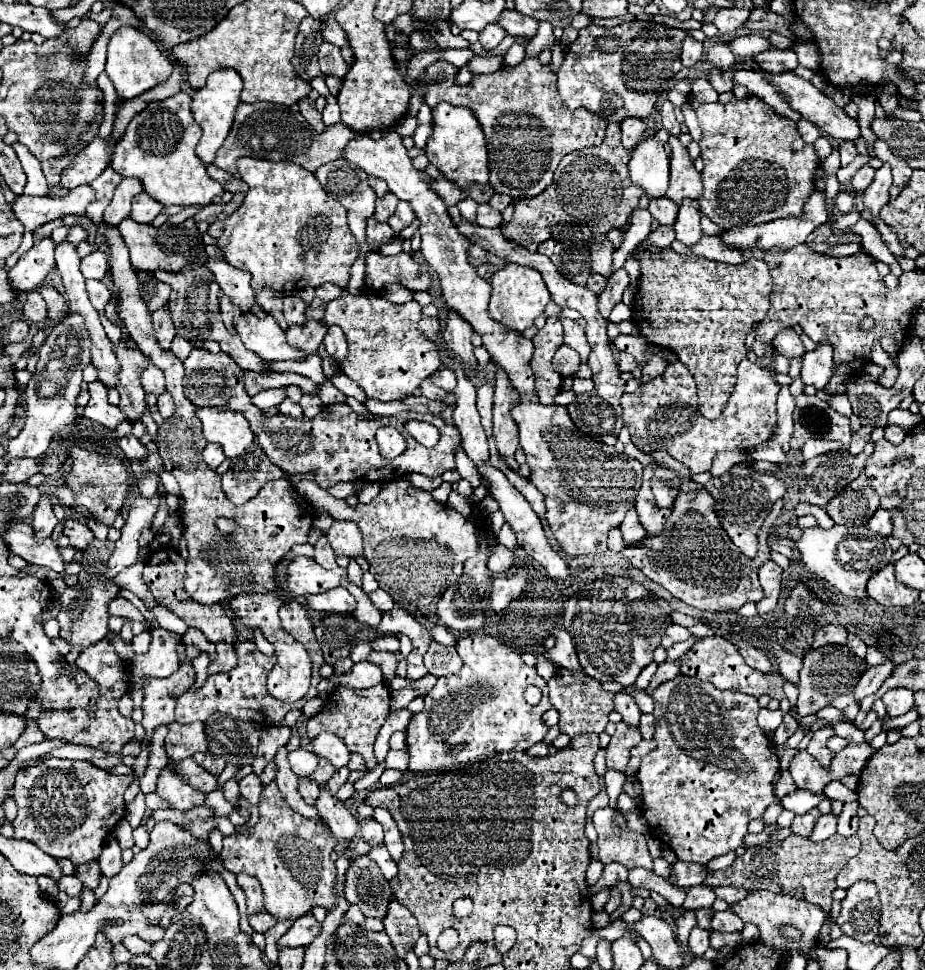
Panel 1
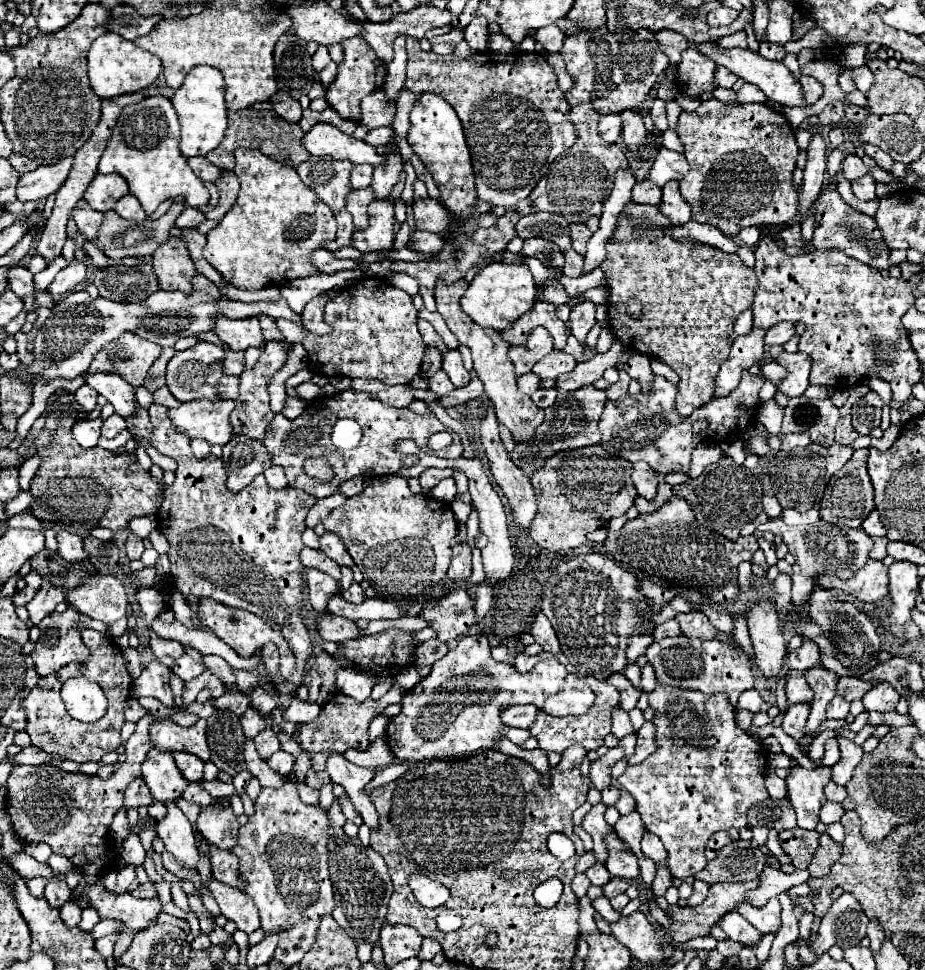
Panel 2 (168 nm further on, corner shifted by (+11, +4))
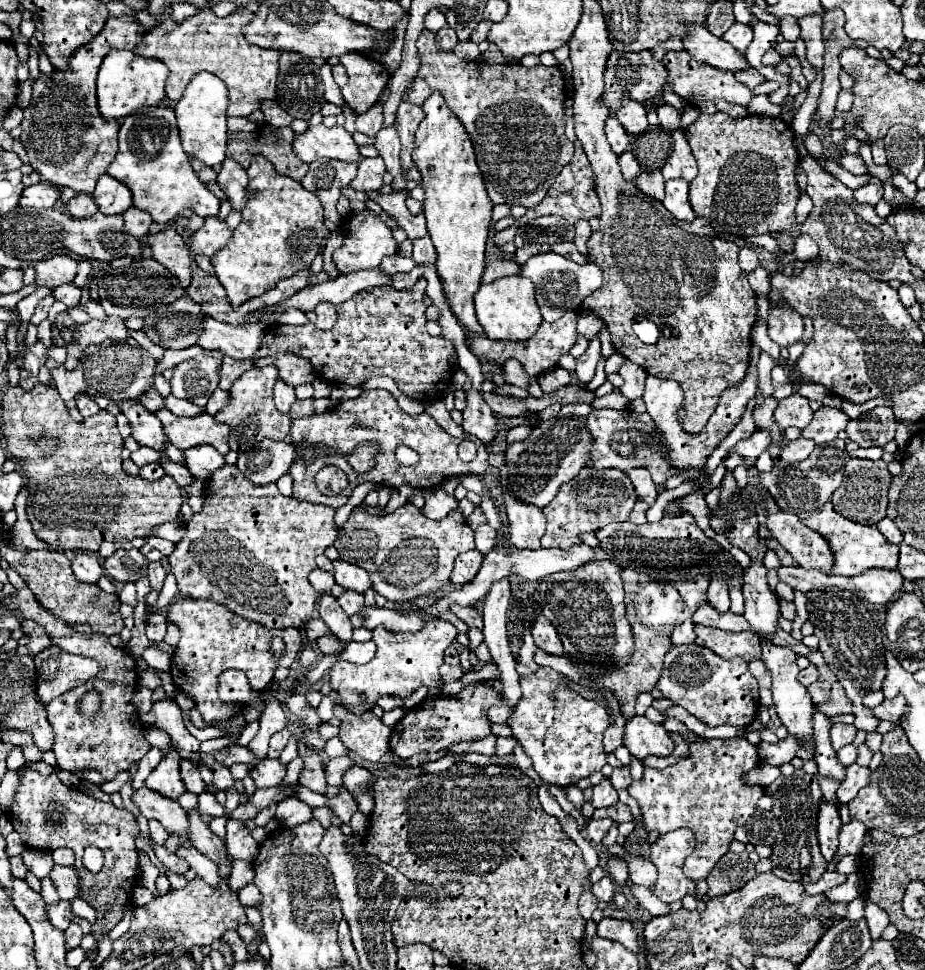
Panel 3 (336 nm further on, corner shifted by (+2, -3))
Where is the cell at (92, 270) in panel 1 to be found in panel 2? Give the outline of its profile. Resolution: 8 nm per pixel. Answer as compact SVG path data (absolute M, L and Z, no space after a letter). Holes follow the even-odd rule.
M72 259L72 263L68 267L64 267L56 279L50 283L48 291L52 295L66 295L68 291L72 291L80 281L84 281L86 277L86 263L80 259Z

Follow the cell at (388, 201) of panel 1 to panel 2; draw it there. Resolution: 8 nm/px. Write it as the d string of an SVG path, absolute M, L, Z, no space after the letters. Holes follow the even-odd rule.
M386 153L388 165L386 167L376 167L374 177L372 177L372 191L376 199L388 199L392 187L398 183L398 175L402 171L402 157L400 153Z

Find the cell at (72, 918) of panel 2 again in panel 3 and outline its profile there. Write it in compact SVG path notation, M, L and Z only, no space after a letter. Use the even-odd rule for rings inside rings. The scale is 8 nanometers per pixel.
M69 924L69 928L65 930L65 946L67 946L65 950L69 952L69 950L77 948L79 942L81 942L81 938L83 938L81 926L79 926L79 924Z

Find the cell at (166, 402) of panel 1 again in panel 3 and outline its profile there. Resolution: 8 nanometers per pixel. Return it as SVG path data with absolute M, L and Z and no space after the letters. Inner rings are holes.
M167 396L167 398L165 398L165 404L167 404L167 408L169 408L173 414L177 414L177 416L203 414L203 410L201 410L199 406L191 404L191 402L187 402L187 400L179 400L179 398L175 398L175 396Z

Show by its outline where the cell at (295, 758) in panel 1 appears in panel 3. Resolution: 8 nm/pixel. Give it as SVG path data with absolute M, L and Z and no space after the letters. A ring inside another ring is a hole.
M261 760L251 772L249 776L255 782L255 788L271 788L271 786L279 786L281 780L285 778L285 766L279 760Z

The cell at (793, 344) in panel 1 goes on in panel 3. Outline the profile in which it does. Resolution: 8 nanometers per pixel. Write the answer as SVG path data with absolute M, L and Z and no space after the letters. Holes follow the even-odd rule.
M771 290L771 304L769 304L769 338L779 346L789 346L799 342L803 336L803 320L801 316L781 298L779 292Z

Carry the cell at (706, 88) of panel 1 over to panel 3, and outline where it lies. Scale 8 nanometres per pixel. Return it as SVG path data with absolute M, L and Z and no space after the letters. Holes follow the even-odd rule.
M681 50L681 52L667 52L665 58L663 58L663 64L665 68L669 70L669 80L667 84L671 86L671 90L681 96L683 100L687 100L689 104L699 104L701 100L727 100L727 102L733 102L733 104L741 104L741 106L747 106L753 98L753 92L751 88L747 88L745 84L737 82L735 76L731 72L725 72L725 70L717 70L713 66L705 66L701 62L695 62L691 58L689 52Z

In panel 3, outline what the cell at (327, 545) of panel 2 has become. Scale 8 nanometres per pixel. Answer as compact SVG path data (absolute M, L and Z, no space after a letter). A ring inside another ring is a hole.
M335 560L333 564L335 564L335 582L341 588L353 590L359 594L365 594L371 588L371 578L363 568L343 562L343 560Z

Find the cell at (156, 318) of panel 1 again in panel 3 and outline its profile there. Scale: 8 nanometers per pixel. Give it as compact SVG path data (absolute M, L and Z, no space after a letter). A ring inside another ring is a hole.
M127 338L117 344L107 340L105 344L87 346L77 370L69 372L63 366L59 366L51 372L51 376L65 404L73 404L77 392L87 392L89 396L105 396L115 402L127 402L137 400L143 392L147 392L153 386L153 370L155 358L151 358L133 338Z

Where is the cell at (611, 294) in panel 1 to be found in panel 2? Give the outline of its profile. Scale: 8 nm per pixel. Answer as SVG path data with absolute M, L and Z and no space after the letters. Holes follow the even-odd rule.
M584 301L572 309L570 327L572 327L572 335L578 341L584 343L584 337L594 323L596 323L596 305L592 301Z

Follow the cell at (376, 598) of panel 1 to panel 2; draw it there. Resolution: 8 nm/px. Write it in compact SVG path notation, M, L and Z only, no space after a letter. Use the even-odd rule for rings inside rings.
M352 583L352 587L350 587L350 589L342 591L342 597L344 597L346 601L350 601L350 603L362 603L362 601L366 599L364 589L362 589L358 583Z

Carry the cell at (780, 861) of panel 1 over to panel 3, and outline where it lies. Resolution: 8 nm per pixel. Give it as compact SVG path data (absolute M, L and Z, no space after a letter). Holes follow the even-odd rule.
M727 852L725 856L719 858L717 866L713 868L713 872L707 878L707 896L715 898L715 896L723 896L729 894L733 890L739 890L741 886L745 886L753 876L755 876L755 868L753 862L749 860L747 852L735 854L735 852Z

